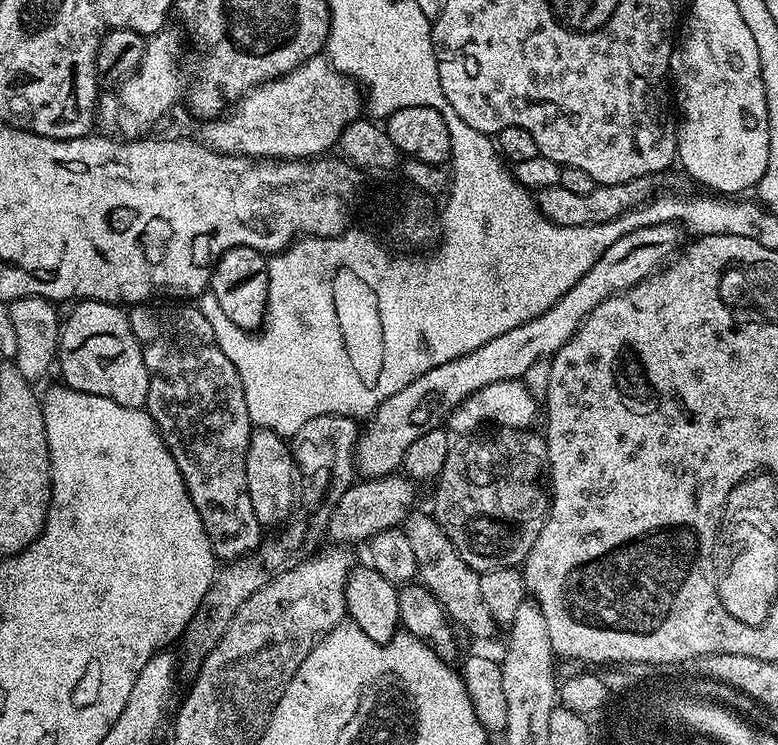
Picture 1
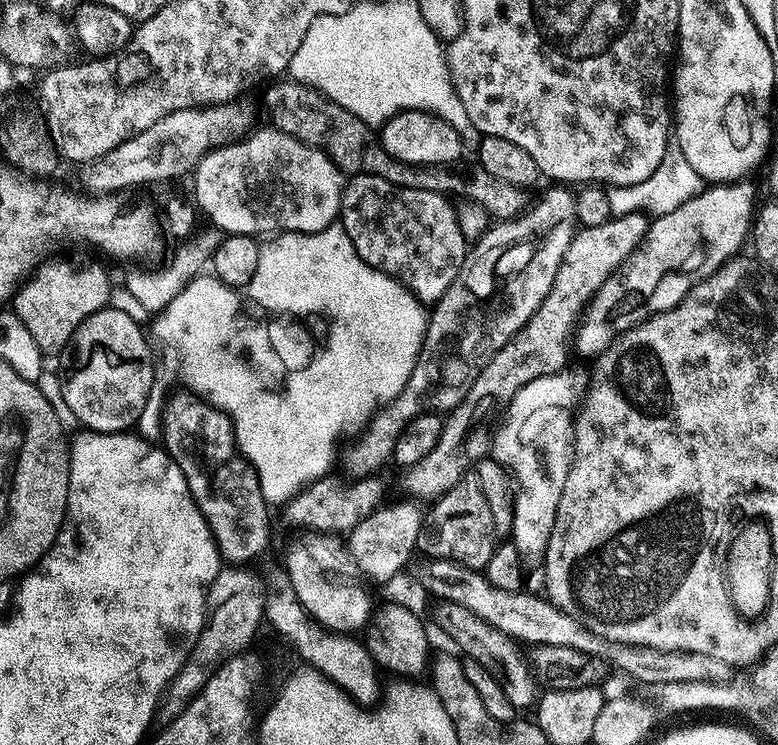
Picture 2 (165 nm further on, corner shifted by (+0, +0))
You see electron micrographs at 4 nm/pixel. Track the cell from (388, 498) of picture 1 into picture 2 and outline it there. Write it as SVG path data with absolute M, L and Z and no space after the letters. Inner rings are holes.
M635 212L626 216L613 216L611 220L602 222L602 226L577 227L570 246L566 246L566 254L562 254L562 266L558 266L558 274L554 274L550 294L546 294L546 298L542 298L542 306L538 306L538 310L534 310L534 314L526 322L526 326L522 326L522 330L518 330L518 334L514 334L514 338L510 338L510 342L506 342L506 346L502 346L502 350L498 350L498 354L494 354L494 358L490 358L490 362L486 362L486 366L482 366L482 374L478 374L478 378L474 378L474 386L470 386L466 398L462 398L459 406L443 417L444 429L442 438L438 438L438 446L434 450L430 450L430 454L426 454L426 458L422 458L422 462L418 462L403 473L404 488L412 495L409 497L420 502L425 502L424 500L435 502L446 495L467 474L472 465L489 455L493 434L493 429L490 426L495 425L501 419L502 413L514 398L514 394L518 394L518 390L522 390L522 386L526 386L526 382L534 382L534 378L542 378L555 372L565 371L567 364L564 363L568 360L568 348L570 352L570 337L573 335L574 327L582 311L588 301L592 299L593 293L602 286L602 282L640 244L640 239L648 232L649 223L647 215Z

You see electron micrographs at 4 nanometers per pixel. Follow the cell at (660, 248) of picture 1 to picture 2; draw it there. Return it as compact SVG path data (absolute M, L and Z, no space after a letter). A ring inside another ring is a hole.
M716 182L705 190L697 191L694 198L682 202L678 210L655 217L648 225L648 232L640 244L614 270L599 290L592 295L574 328L574 348L587 358L595 358L605 352L620 333L630 330L658 312L674 307L698 282L710 278L724 263L741 251L744 239L749 239L754 216L756 188L749 182Z

